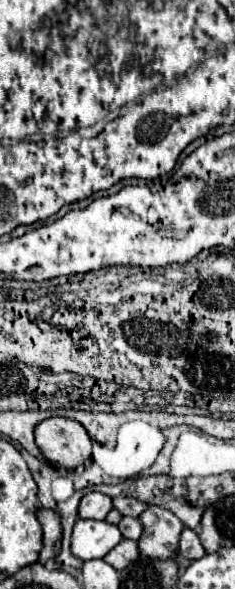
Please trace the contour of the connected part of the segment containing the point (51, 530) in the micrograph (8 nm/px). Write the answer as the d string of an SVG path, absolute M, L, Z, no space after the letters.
M39 509L37 517L43 527L43 551L39 561L45 565L49 559L57 557L61 549L61 521L59 515L51 509Z

